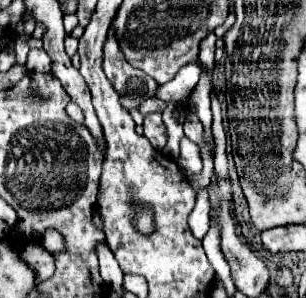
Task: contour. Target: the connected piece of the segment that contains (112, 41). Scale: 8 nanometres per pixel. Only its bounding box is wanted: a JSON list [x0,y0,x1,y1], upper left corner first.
[103,28,157,110]

